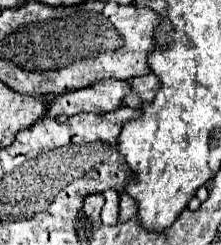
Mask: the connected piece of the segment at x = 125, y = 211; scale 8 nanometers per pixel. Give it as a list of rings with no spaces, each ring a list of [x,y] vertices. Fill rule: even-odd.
[[[122,192],[122,194],[120,194],[120,222],[128,220],[128,218],[132,218],[132,216],[136,216],[136,214],[138,214],[138,204],[136,204],[136,200],[134,200],[132,196],[128,196],[126,192]]]

